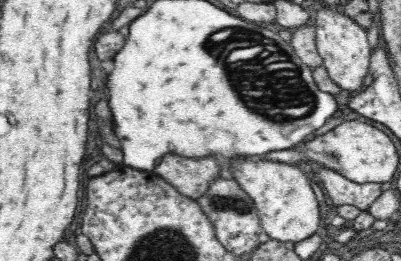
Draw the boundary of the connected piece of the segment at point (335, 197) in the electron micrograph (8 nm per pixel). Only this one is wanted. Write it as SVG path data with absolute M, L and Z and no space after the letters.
M326 167L320 169L316 177L322 181L322 186L324 186L328 198L337 207L352 204L352 206L357 206L361 211L366 211L370 204L384 192L380 189L380 183L367 182L358 184Z

